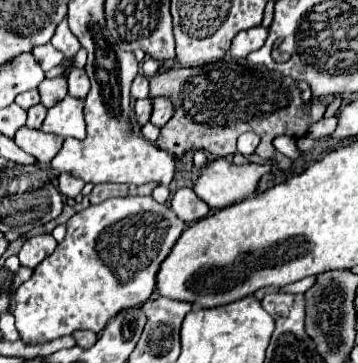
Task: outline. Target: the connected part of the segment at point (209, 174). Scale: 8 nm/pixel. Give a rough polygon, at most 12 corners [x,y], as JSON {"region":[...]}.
{"region":[[211,160],[193,190],[211,210],[257,194],[273,162]]}

